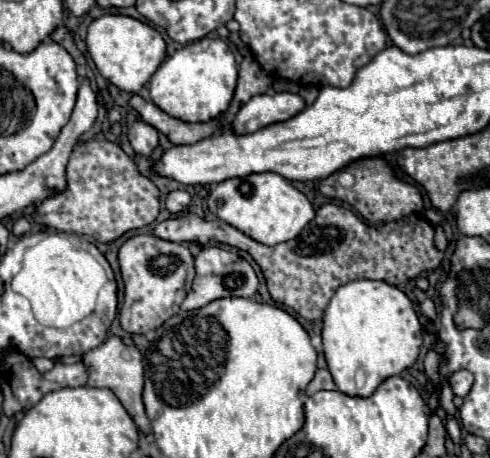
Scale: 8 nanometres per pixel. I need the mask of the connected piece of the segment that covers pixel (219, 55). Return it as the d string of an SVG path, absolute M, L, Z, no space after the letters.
M201 38L167 58L149 80L151 100L169 116L183 122L209 122L223 114L237 84L235 58L221 38Z

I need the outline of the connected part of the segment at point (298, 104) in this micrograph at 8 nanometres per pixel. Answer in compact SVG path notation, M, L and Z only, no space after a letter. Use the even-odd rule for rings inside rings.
M281 92L273 96L269 94L253 96L253 100L249 100L239 108L239 114L233 118L229 128L235 134L251 134L269 124L289 120L303 108L305 108L303 98L289 92Z

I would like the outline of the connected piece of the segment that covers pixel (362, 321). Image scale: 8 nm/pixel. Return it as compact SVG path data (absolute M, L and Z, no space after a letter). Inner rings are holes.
M353 280L337 288L335 296L331 298L325 316L323 316L323 346L325 346L325 360L329 366L329 372L333 374L333 380L337 388L347 396L371 396L377 386L391 378L401 374L405 368L413 366L413 362L419 356L423 344L423 326L419 322L419 316L413 308L413 302L395 286L387 282L377 280ZM357 370L363 370L365 380L359 390L355 376Z

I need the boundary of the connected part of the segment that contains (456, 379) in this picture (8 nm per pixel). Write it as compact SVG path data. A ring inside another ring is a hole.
M457 370L449 376L449 386L455 396L467 396L467 392L473 386L473 374L469 370Z

